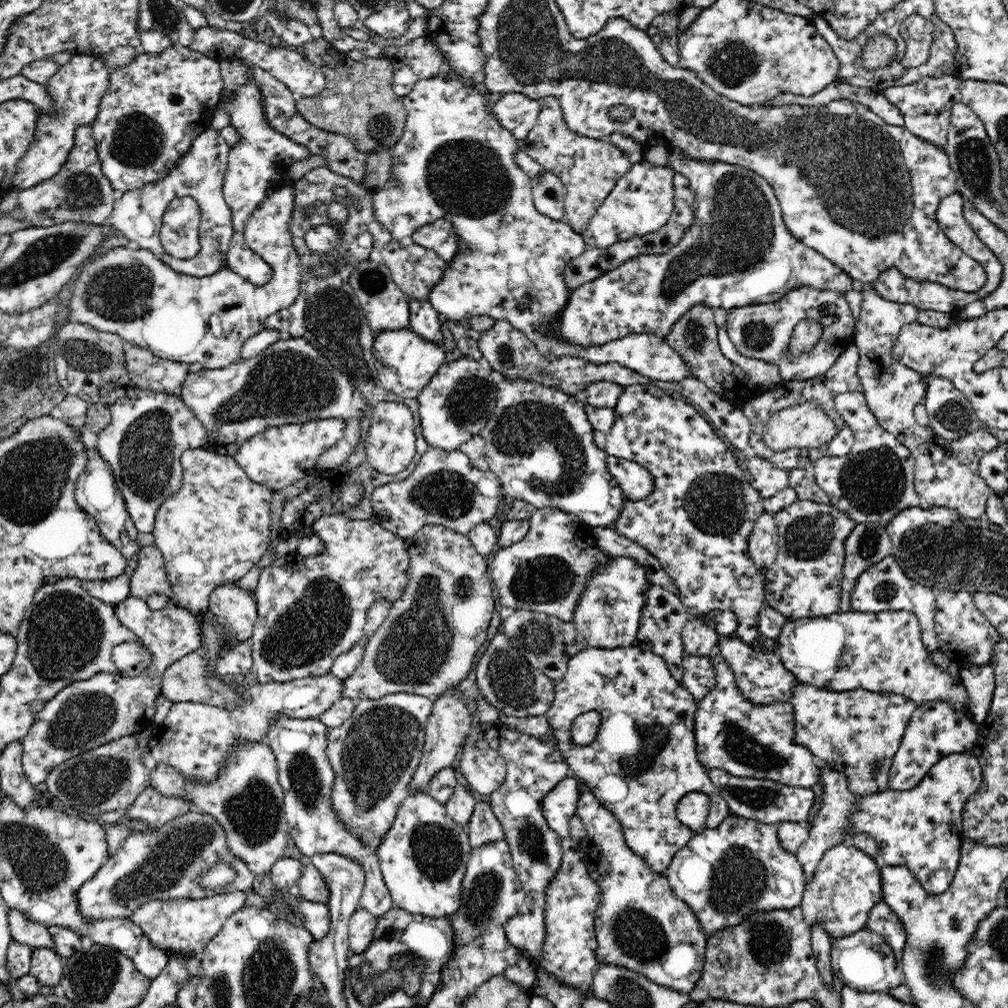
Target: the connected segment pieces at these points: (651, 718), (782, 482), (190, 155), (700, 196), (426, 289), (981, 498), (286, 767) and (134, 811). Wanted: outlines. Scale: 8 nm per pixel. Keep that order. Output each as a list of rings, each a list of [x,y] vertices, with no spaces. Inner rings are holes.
[[[634,645],[631,647],[620,647],[615,649],[597,649],[594,647],[586,647],[584,650],[575,654],[567,664],[566,674],[554,682],[555,685],[555,697],[546,712],[546,718],[548,723],[552,727],[552,734],[555,737],[555,741],[560,749],[560,754],[566,758],[569,768],[578,779],[578,782],[582,785],[586,785],[589,790],[596,796],[596,799],[604,806],[608,808],[614,814],[614,817],[620,821],[622,825],[624,837],[626,838],[626,845],[628,848],[640,855],[644,860],[656,871],[663,875],[667,871],[668,865],[672,862],[672,857],[676,852],[680,851],[680,848],[684,848],[696,836],[696,831],[692,831],[690,826],[686,826],[680,819],[678,819],[676,808],[680,804],[680,800],[684,799],[688,794],[692,792],[702,792],[705,794],[711,803],[711,808],[706,817],[704,828],[705,830],[712,830],[716,828],[726,817],[730,816],[730,807],[728,803],[720,797],[716,786],[710,781],[708,777],[709,770],[702,764],[702,761],[698,758],[698,751],[696,751],[696,739],[695,739],[695,712],[699,707],[699,703],[694,700],[694,697],[685,689],[681,681],[677,681],[669,671],[666,661],[653,652],[642,650]],[[588,711],[595,711],[600,716],[601,722],[599,726],[599,732],[592,744],[588,746],[574,745],[572,741],[571,728],[576,717],[584,714]]]
[[[758,455],[748,459],[747,468],[751,476],[749,483],[759,491],[763,499],[770,498],[788,487],[787,471]]]
[[[212,128],[201,132],[192,142],[188,152],[184,154],[176,166],[160,180],[128,190],[114,203],[108,225],[123,234],[131,241],[131,245],[152,251],[164,264],[172,270],[196,277],[205,277],[228,266],[227,252],[233,238],[233,224],[231,210],[223,197],[223,180],[227,169],[227,156],[231,146],[222,138],[219,131]],[[192,197],[199,204],[200,218],[202,219],[202,238],[210,238],[208,244],[202,244],[200,262],[184,262],[164,250],[159,237],[159,230],[163,223],[164,211],[171,200]],[[224,224],[224,228],[222,228]]]
[[[668,146],[668,167],[689,180],[694,191],[694,224],[682,234],[676,246],[664,254],[640,254],[628,258],[600,278],[572,290],[568,306],[558,313],[558,324],[550,330],[554,337],[574,346],[600,346],[628,334],[652,334],[662,339],[676,322],[694,306],[703,305],[727,312],[752,304],[780,302],[784,294],[808,285],[817,290],[834,290],[845,294],[853,290],[852,280],[839,266],[823,254],[796,240],[785,225],[779,200],[770,183],[753,170],[720,161],[696,161],[673,146]]]
[[[376,220],[372,221],[367,228],[373,238],[373,248],[380,252],[383,263],[390,269],[394,282],[408,296],[410,300],[422,302],[430,300],[432,290],[448,268],[448,262],[440,258],[433,250],[418,246],[413,243],[404,246],[392,236],[392,233],[384,225]]]
[[[871,286],[865,287],[861,296],[863,304],[854,339],[860,354],[858,376],[863,386],[862,393],[884,431],[898,438],[898,442],[912,451],[915,458],[913,479],[919,507],[946,507],[957,510],[962,516],[980,519],[985,513],[987,498],[996,494],[980,476],[980,456],[994,450],[999,444],[998,438],[983,430],[950,441],[937,436],[929,426],[920,425],[913,410],[925,400],[926,381],[920,373],[894,361],[892,357],[892,346],[897,335],[905,325],[917,323],[919,309],[908,304],[888,302]]]
[[[280,716],[270,724],[263,742],[274,751],[280,785],[284,789],[284,813],[289,834],[296,843],[297,855],[338,853],[357,860],[365,874],[365,885],[359,907],[377,919],[395,906],[385,885],[377,853],[372,853],[361,839],[344,825],[331,804],[335,773],[326,755],[327,727],[318,718],[288,718]]]
[[[150,785],[136,798],[136,801],[126,809],[126,817],[140,820],[148,826],[150,831],[164,826],[166,822],[187,814],[190,811],[190,804],[184,798],[173,798],[157,794]]]

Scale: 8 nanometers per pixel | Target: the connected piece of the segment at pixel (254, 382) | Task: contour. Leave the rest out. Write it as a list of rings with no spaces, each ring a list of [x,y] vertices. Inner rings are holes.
[[[282,337],[266,349],[263,354],[246,361],[238,360],[224,369],[209,370],[196,367],[188,374],[186,382],[178,390],[178,395],[207,431],[208,440],[200,448],[214,454],[233,456],[246,439],[271,427],[322,418],[337,418],[346,424],[350,418],[360,418],[361,421],[366,407],[366,399],[362,397],[362,393],[305,338]]]

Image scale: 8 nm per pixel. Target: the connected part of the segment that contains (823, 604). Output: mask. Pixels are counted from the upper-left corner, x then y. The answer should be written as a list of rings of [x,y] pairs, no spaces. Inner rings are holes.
[[[796,500],[773,514],[778,529],[777,557],[765,574],[765,602],[789,620],[826,617],[839,612],[844,541],[857,525],[831,503]]]

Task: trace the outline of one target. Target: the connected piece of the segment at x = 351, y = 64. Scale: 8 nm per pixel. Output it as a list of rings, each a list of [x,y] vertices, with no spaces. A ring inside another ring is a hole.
[[[319,37],[312,42],[302,45],[299,50],[310,62],[322,69],[325,74],[326,88],[313,97],[302,97],[296,101],[297,113],[304,117],[312,126],[332,132],[343,134],[352,139],[356,150],[364,151],[368,154],[384,148],[384,146],[394,146],[402,136],[405,127],[407,112],[403,105],[403,98],[393,92],[393,66],[392,63],[382,57],[364,57],[361,61],[354,61],[348,57],[347,53],[340,52],[324,39]]]

